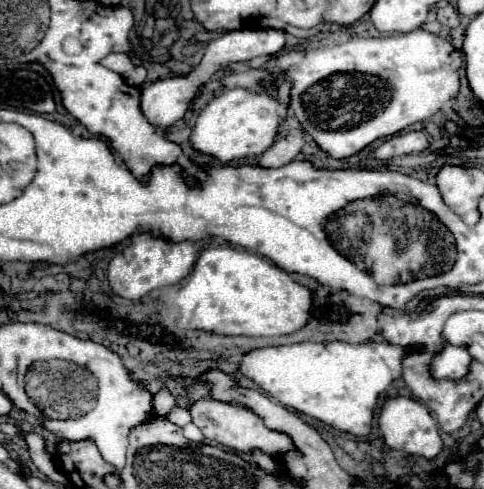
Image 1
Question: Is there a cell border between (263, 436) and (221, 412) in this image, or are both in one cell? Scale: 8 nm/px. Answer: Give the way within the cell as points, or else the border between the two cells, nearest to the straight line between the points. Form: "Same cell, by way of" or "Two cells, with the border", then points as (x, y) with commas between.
Same cell, by way of (242, 421)

